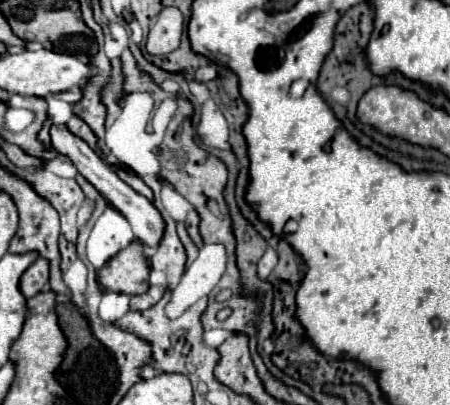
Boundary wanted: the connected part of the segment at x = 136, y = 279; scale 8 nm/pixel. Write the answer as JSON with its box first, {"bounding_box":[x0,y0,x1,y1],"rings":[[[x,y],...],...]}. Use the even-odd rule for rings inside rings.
{"bounding_box":[97,241,149,295],"rings":[[[133,241],[97,271],[97,281],[105,291],[141,295],[149,289],[149,263],[143,245]]]}

